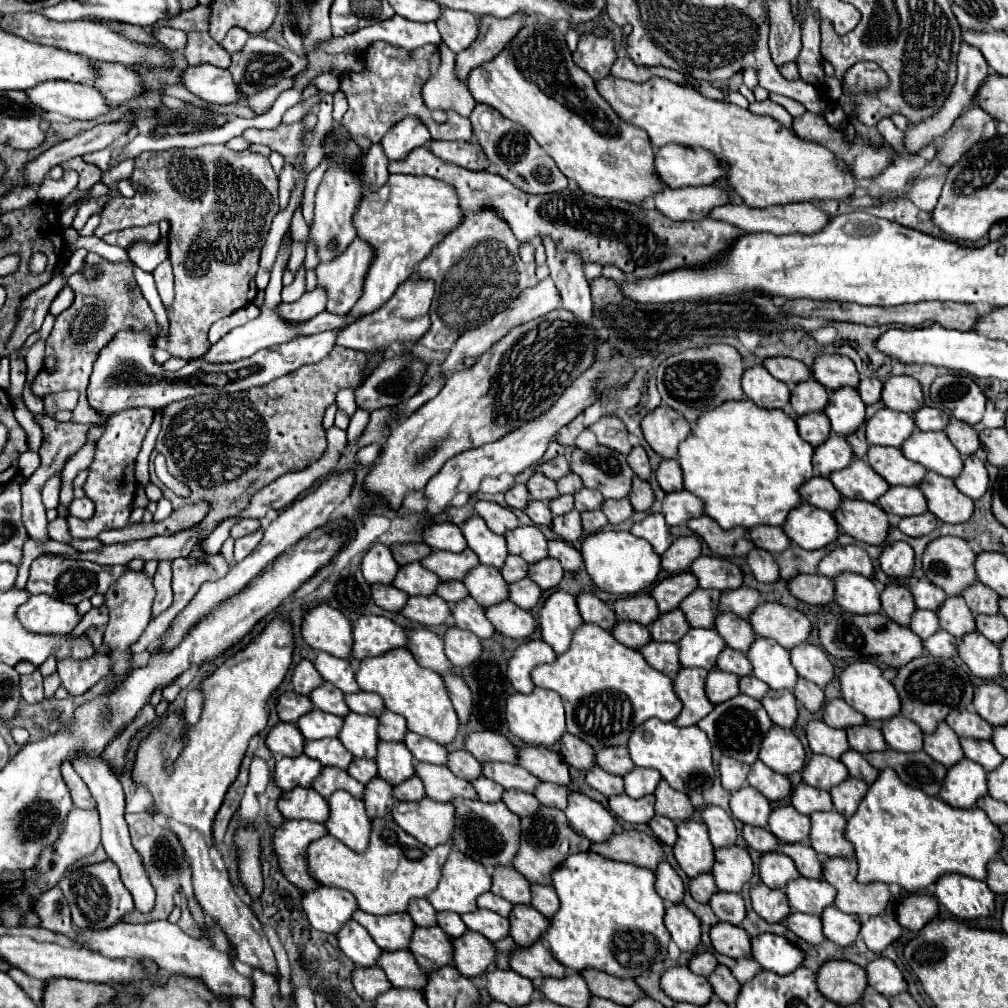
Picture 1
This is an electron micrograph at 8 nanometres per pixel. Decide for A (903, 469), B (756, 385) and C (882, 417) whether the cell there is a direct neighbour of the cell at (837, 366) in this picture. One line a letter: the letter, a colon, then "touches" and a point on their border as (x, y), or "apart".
A: apart
B: apart
C: apart

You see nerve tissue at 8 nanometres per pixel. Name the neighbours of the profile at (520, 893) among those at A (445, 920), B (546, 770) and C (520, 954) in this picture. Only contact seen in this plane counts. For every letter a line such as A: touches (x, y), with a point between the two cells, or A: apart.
A: apart
B: apart
C: apart

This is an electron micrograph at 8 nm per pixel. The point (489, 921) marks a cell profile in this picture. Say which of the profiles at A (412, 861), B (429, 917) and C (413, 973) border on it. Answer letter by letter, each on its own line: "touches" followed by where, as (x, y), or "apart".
A: apart
B: apart
C: apart

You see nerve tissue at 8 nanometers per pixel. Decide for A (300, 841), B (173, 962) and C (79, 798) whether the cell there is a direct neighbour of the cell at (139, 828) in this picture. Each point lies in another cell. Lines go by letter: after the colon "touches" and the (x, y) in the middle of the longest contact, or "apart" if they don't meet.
A: apart
B: touches (143, 922)
C: apart

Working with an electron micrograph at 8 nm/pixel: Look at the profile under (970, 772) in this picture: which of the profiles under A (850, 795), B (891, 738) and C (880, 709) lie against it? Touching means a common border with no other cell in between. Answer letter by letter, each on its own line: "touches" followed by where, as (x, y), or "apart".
A: apart
B: apart
C: apart

